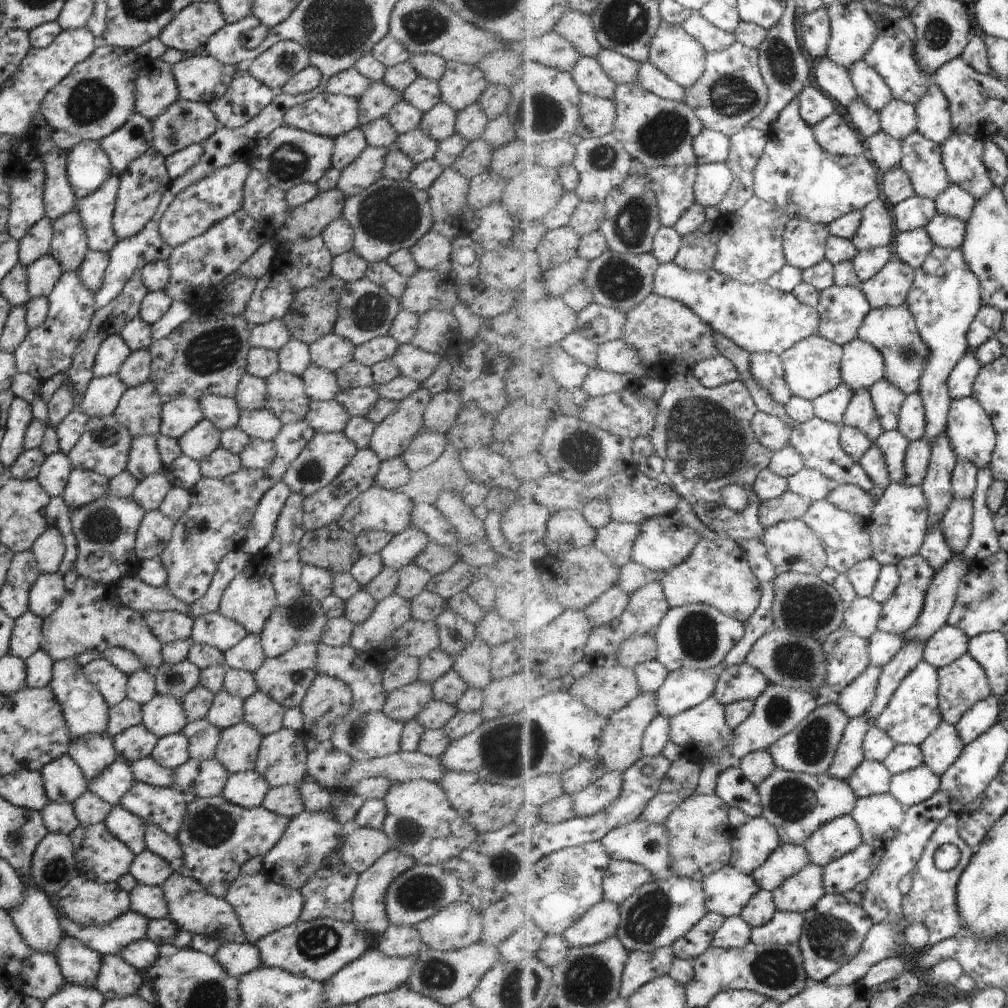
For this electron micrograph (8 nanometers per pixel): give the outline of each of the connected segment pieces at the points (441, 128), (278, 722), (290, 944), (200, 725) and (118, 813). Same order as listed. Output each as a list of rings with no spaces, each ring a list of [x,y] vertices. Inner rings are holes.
[[[441,101],[429,112],[424,113],[418,129],[421,129],[440,143],[456,133],[456,118],[457,112],[454,111],[454,108]]]
[[[260,690],[244,700],[244,711],[244,721],[264,737],[283,728],[285,708]]]
[[[317,919],[302,921],[286,926],[261,940],[254,946],[259,952],[263,967],[277,967],[294,975],[326,983],[348,964],[358,961],[373,945],[358,933],[351,922],[337,919]]]
[[[207,719],[188,723],[181,734],[187,739],[190,759],[196,761],[214,759],[222,732],[222,729]]]
[[[112,805],[105,824],[108,831],[132,850],[134,855],[146,851],[144,830],[146,822],[121,805]]]

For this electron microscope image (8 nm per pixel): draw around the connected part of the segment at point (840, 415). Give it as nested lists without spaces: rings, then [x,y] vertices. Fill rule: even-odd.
[[[845,383],[814,401],[817,417],[835,424],[844,424],[855,391]]]

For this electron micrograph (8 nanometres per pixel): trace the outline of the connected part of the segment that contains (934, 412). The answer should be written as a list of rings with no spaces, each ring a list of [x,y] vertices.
[[[936,244],[930,257],[924,262],[920,269],[915,270],[915,284],[909,296],[908,307],[915,314],[919,332],[927,346],[931,350],[931,360],[928,362],[927,370],[922,378],[921,394],[923,395],[927,409],[927,438],[935,443],[940,436],[948,434],[950,427],[951,407],[953,397],[949,388],[949,379],[956,369],[956,366],[971,351],[969,335],[976,318],[983,311],[985,306],[983,298],[983,285],[980,278],[974,273],[971,265],[967,262],[963,249],[950,249]]]

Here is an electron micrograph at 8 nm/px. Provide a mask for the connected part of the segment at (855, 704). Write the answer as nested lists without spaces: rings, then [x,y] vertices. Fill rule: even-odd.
[[[872,665],[863,676],[844,690],[838,704],[848,712],[851,719],[865,716],[875,706],[883,673],[881,667]]]

